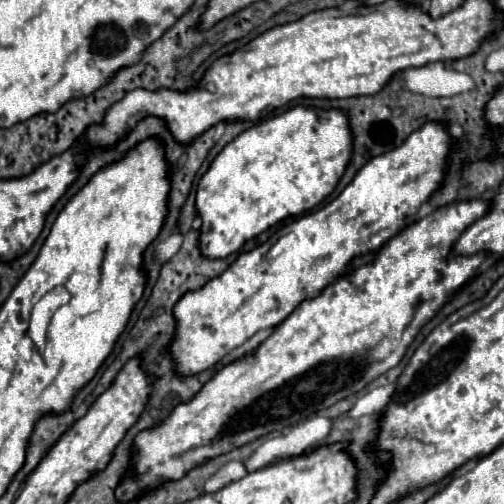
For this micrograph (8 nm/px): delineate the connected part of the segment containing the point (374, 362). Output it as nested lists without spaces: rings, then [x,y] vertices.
[[[487,198],[459,200],[441,206],[429,216],[409,224],[377,254],[353,260],[349,274],[329,284],[317,298],[301,302],[253,356],[243,356],[241,360],[229,362],[201,388],[201,392],[191,402],[179,404],[163,424],[139,432],[133,444],[133,476],[121,482],[115,496],[121,502],[129,502],[139,496],[143,488],[159,486],[165,480],[179,480],[187,470],[203,464],[209,458],[253,442],[255,438],[269,432],[293,426],[343,398],[359,394],[367,384],[395,368],[407,354],[407,348],[411,346],[417,332],[447,302],[453,300],[459,288],[471,282],[479,266],[485,262],[485,250],[471,256],[461,256],[453,254],[453,246],[465,226],[485,216],[489,208],[491,200]]]

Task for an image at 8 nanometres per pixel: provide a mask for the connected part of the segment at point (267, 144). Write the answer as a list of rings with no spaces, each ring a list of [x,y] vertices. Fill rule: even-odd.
[[[295,106],[281,116],[259,122],[241,132],[229,142],[211,162],[207,174],[197,186],[197,210],[203,218],[201,252],[207,258],[225,258],[237,252],[249,238],[265,232],[269,226],[287,216],[305,214],[323,202],[337,186],[339,178],[353,154],[353,132],[349,132],[349,116],[337,108],[319,110],[309,106]]]

